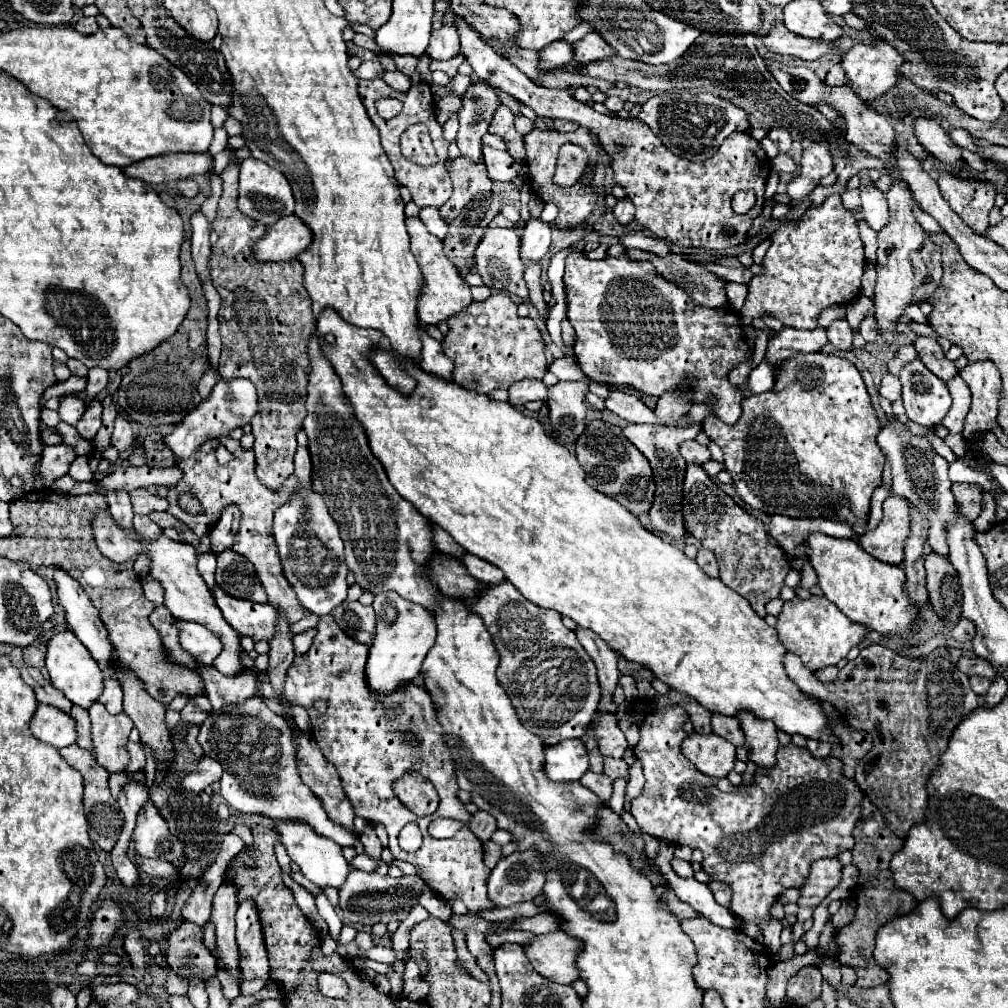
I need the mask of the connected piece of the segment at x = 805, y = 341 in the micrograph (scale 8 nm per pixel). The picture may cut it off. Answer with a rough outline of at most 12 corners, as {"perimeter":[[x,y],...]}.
{"perimeter":[[783,327],[769,337],[765,361],[815,353],[827,331]]}

